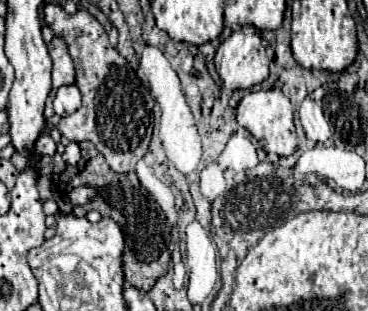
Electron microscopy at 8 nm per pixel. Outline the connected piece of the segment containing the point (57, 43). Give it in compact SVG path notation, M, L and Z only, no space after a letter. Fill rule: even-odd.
M53 37L49 47L49 55L52 59L52 90L45 104L45 117L49 119L55 111L53 111L53 99L55 91L61 85L69 85L75 83L75 67L71 61L71 55L67 51L67 43L61 37Z

